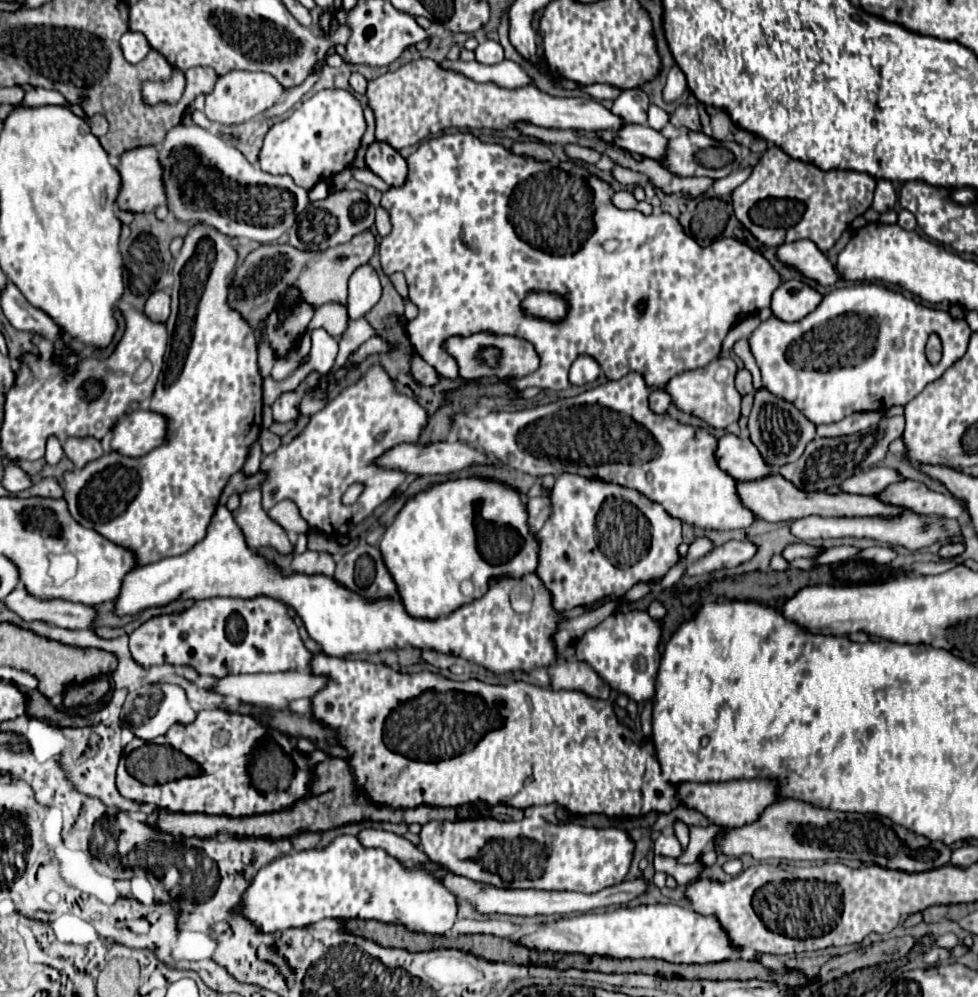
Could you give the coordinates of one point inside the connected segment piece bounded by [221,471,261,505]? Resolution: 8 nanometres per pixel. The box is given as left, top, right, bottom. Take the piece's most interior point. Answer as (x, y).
(239, 483)

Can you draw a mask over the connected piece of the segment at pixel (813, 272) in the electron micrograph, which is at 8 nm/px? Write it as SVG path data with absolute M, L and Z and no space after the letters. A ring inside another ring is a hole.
M803 239L793 243L783 243L777 247L775 257L779 259L781 265L789 269L797 269L803 277L813 279L823 287L841 281L835 263L831 263L827 255L821 253L813 241Z

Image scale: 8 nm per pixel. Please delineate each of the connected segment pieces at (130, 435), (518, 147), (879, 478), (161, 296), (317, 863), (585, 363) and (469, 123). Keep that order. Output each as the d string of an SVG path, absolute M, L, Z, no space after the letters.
M133 411L113 427L111 449L125 457L143 457L165 439L165 417L153 411Z
M539 141L515 143L515 145L511 147L511 151L513 151L513 153L517 153L517 155L531 157L531 159L535 159L535 161L551 161L551 157L553 157L551 149L549 149L547 145L543 145L543 143L539 143Z
M873 467L869 471L863 471L861 475L853 475L845 479L839 487L843 493L857 493L857 495L871 495L877 491L883 491L887 485L901 481L903 477L889 467Z
M155 291L151 293L151 297L147 299L147 305L145 305L145 315L151 319L151 321L157 321L157 323L165 323L167 317L169 317L169 295L165 291Z
M341 835L325 849L311 851L295 851L293 855L281 857L265 865L249 883L241 897L239 913L247 917L259 931L275 933L289 927L305 927L319 919L375 919L381 923L403 925L413 933L429 933L429 935L447 935L455 923L457 915L457 899L441 887L441 883L433 883L425 871L405 871L397 863L397 859L389 857L381 849L363 847L357 837Z
M581 355L573 361L573 365L569 369L569 383L571 385L593 383L599 377L599 373L601 373L599 363L595 359L589 359L589 355Z
M417 59L373 79L367 87L367 99L375 115L375 139L395 149L417 145L447 127L507 129L521 121L549 129L617 131L623 127L623 121L597 101L551 97L531 85L505 89L495 83L475 83L443 69L433 59Z

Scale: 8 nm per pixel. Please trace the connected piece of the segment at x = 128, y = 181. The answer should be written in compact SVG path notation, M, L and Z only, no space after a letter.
M137 147L137 149L125 151L119 157L117 171L119 171L119 177L121 177L117 207L121 211L151 213L155 207L165 203L165 191L163 191L163 183L161 183L161 167L159 167L159 161L157 161L157 149L155 147Z

